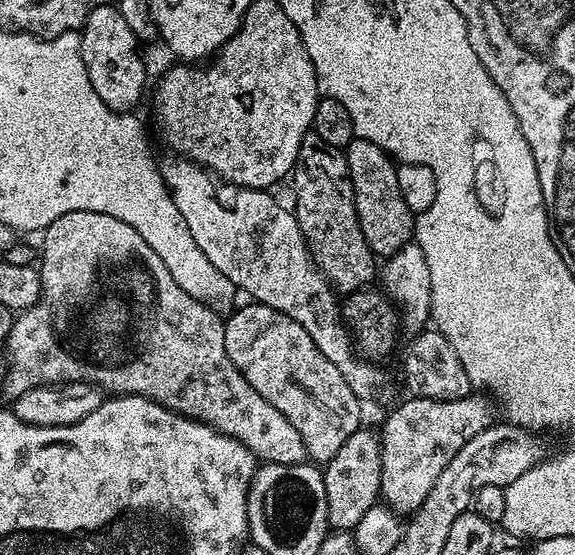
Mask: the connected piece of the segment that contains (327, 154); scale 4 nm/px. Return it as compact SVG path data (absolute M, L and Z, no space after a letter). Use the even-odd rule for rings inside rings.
M313 133L307 134L297 149L293 172L295 205L293 212L308 245L311 259L336 292L362 291L377 279L377 256L369 249L355 208L355 190L342 147L329 145Z

